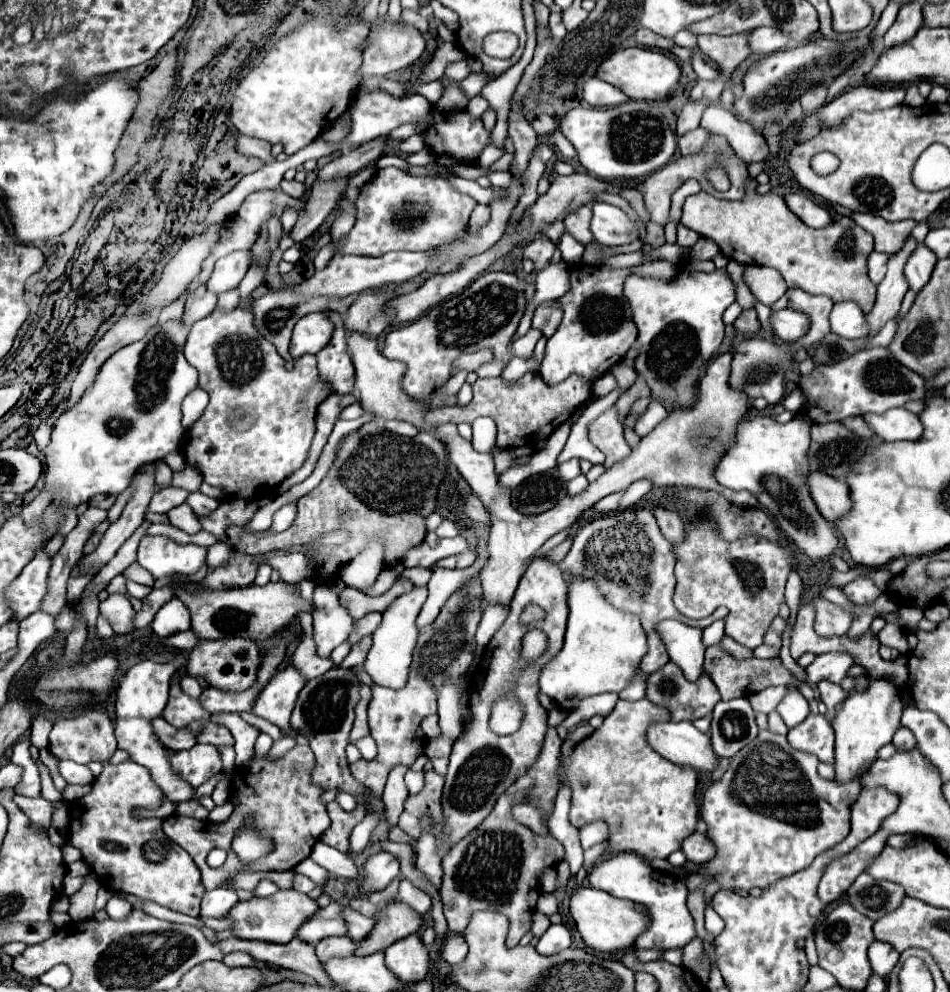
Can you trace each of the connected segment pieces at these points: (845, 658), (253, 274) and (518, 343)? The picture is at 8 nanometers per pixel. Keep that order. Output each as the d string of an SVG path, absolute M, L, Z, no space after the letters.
M829 652L829 654L821 654L815 658L815 662L805 670L809 682L821 682L821 680L829 680L829 682L841 682L849 668L855 664L853 656L849 656L847 652Z
M253 262L251 268L247 270L245 278L241 280L239 284L239 292L241 292L241 298L249 296L261 282L263 282L263 274L265 274L265 266L261 262Z
M531 328L525 336L521 336L519 340L515 340L512 344L513 351L517 351L517 356L531 358L534 354L535 344L541 338L539 330Z

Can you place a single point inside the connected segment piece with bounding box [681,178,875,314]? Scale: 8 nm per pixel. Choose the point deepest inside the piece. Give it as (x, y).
(758, 229)

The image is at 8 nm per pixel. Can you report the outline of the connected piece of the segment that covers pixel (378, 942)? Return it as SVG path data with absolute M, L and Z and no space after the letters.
M403 902L387 904L381 908L379 922L373 928L373 932L369 934L369 938L359 942L355 956L367 956L367 954L379 952L379 950L387 948L389 944L393 944L395 940L415 934L419 930L419 926L421 926L421 916L417 912L413 912L407 904L403 904Z

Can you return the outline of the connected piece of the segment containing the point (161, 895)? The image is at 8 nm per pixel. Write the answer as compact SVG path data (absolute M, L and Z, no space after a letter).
M105 762L91 792L71 804L69 842L81 850L85 862L105 888L153 900L175 912L199 916L205 886L191 856L177 844L167 842L159 818L135 820L131 816L135 804L161 804L161 800L163 792L143 766L133 762L111 766Z

